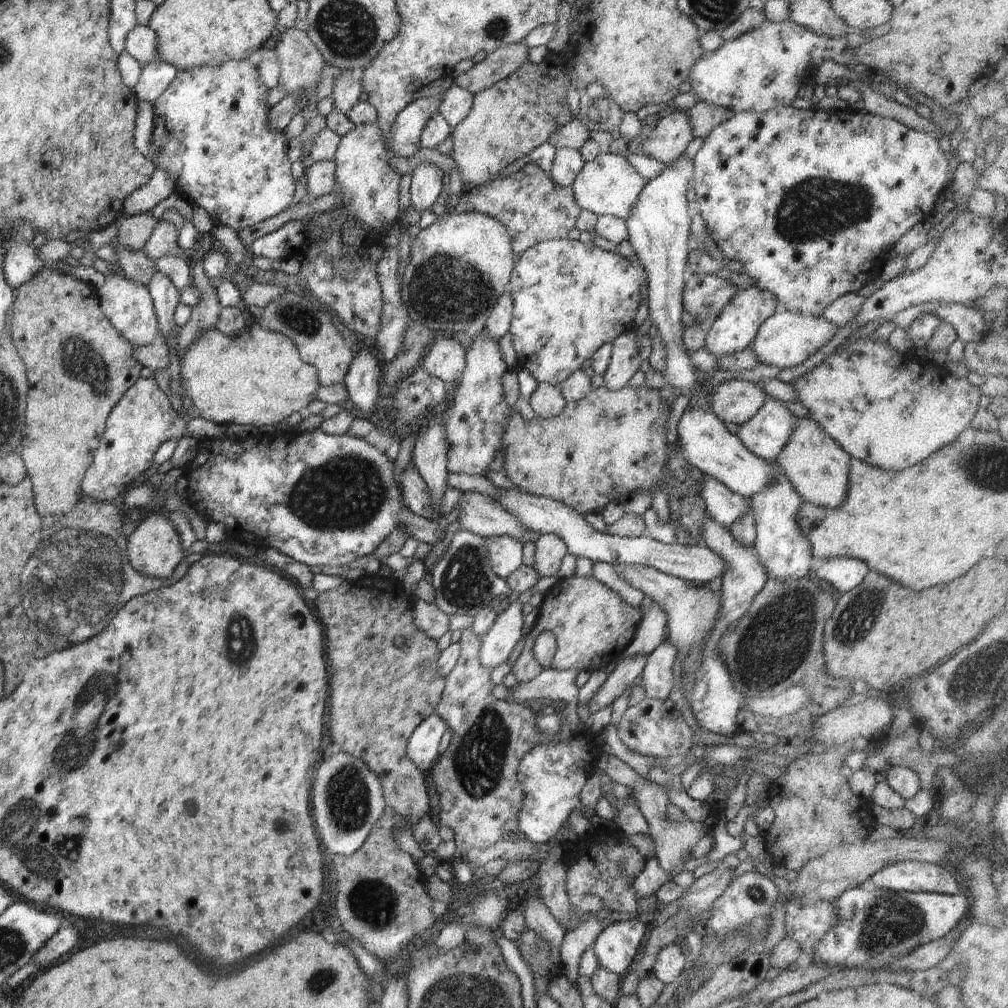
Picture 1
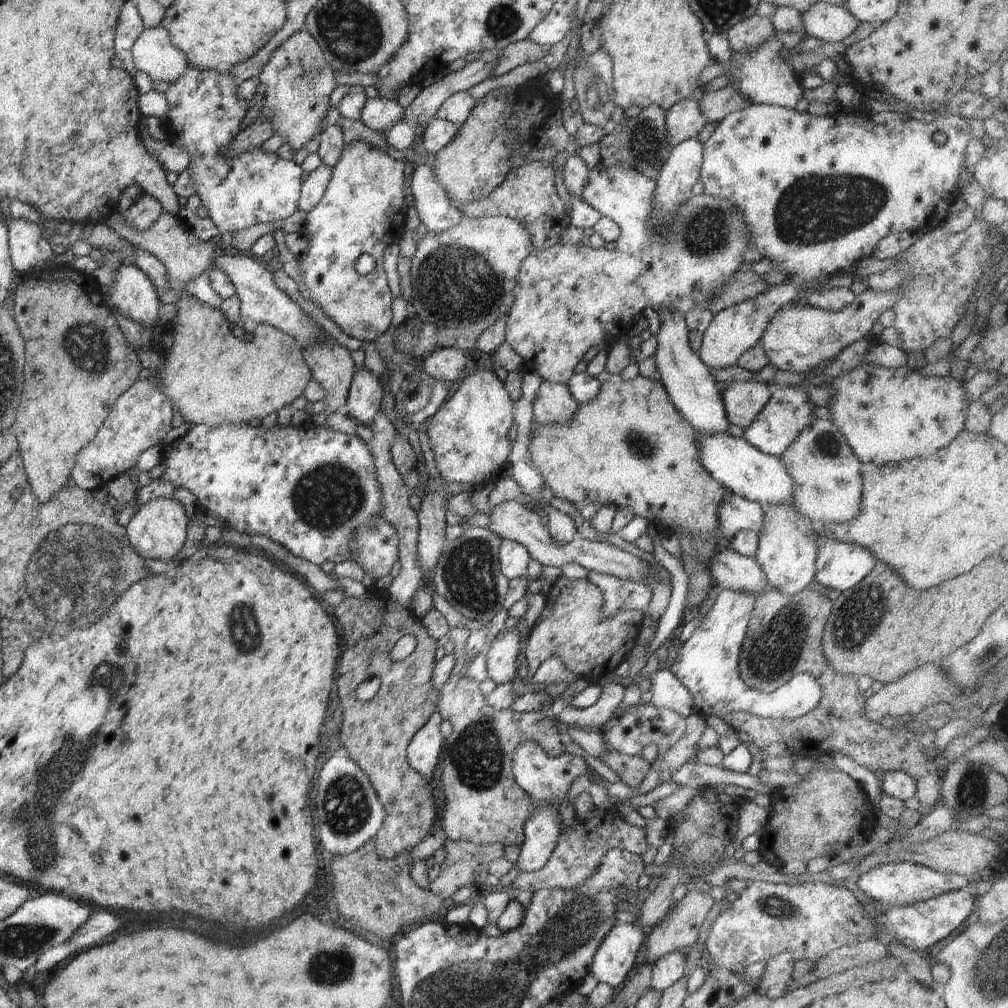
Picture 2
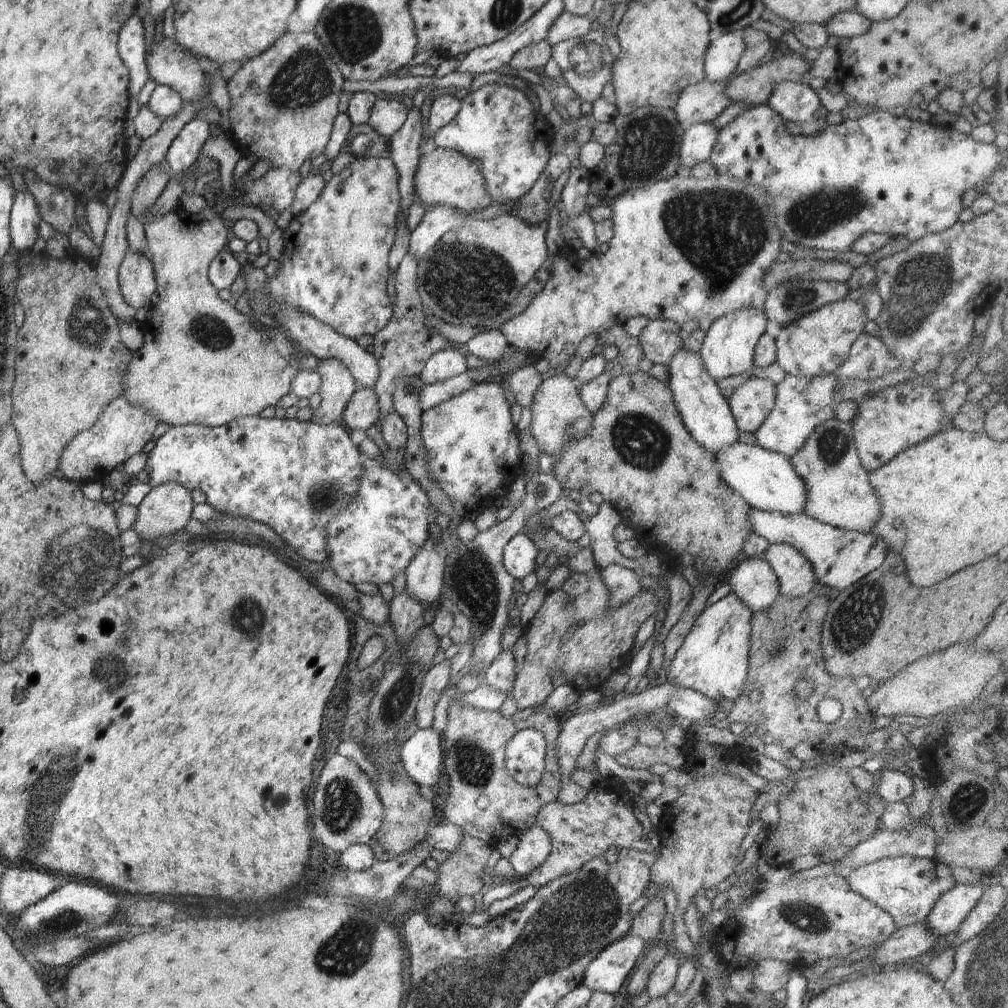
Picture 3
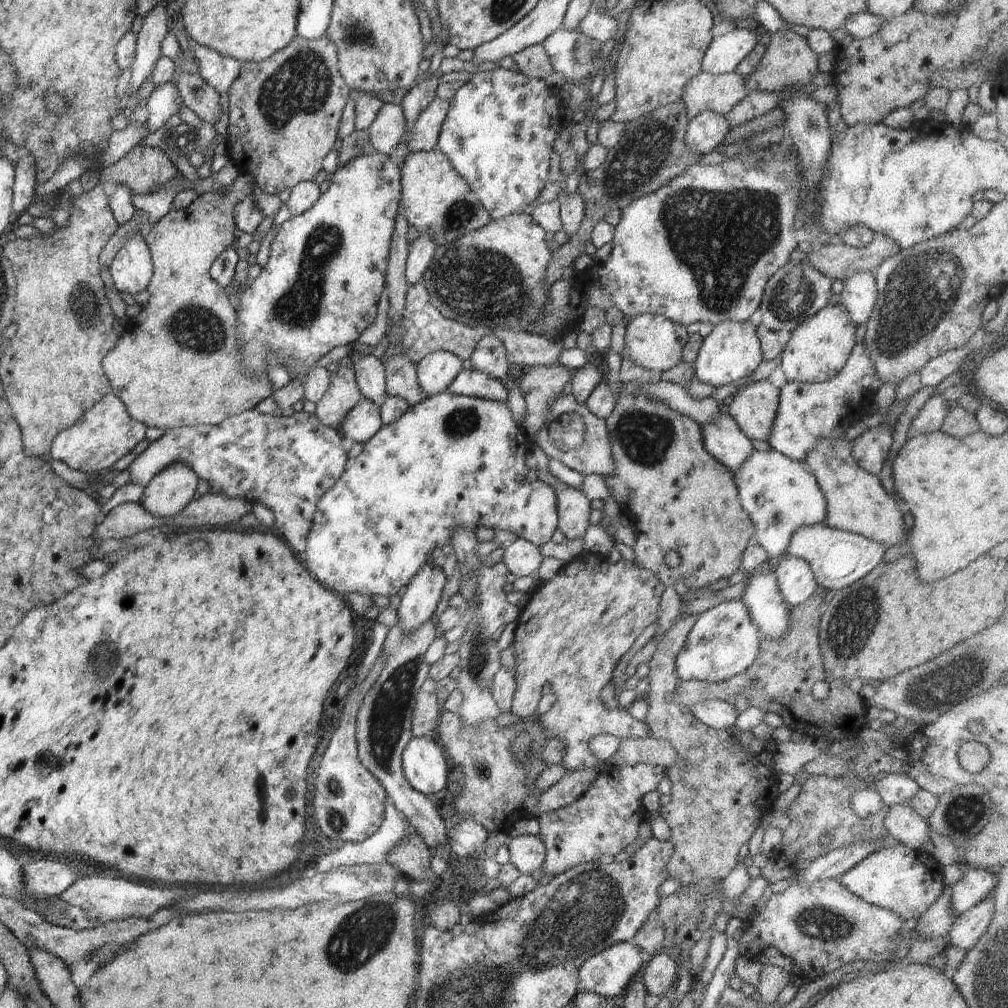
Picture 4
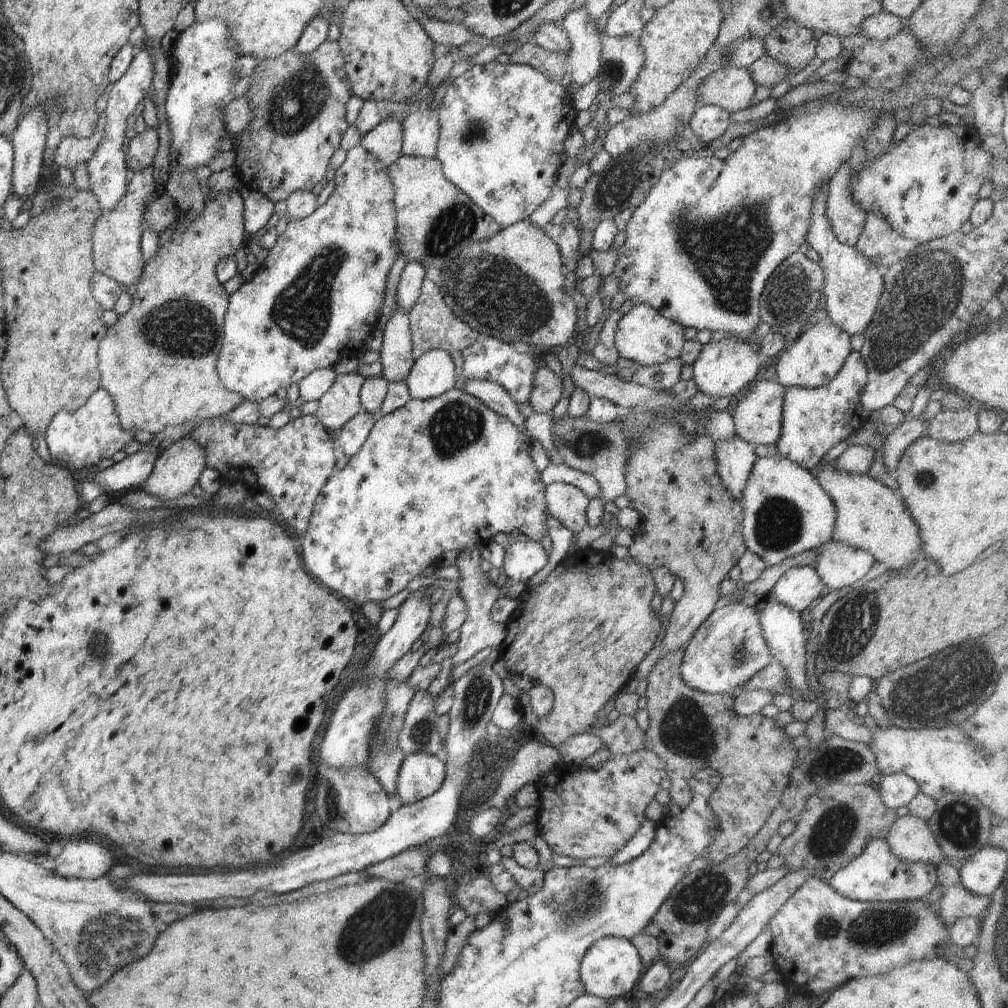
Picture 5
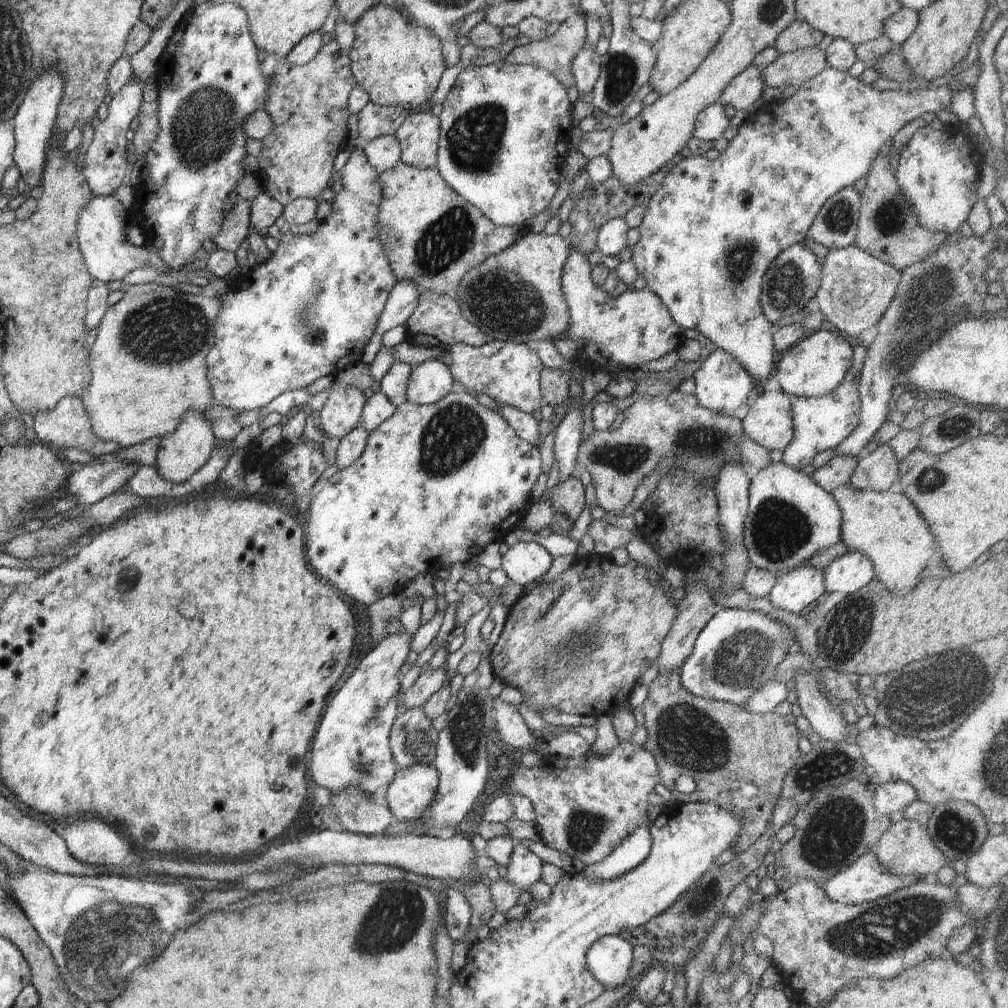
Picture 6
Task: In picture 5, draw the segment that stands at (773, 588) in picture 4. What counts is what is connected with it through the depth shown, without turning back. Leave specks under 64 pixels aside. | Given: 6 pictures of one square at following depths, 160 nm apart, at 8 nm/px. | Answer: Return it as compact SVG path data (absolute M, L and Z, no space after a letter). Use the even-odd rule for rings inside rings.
M772 593L766 595L764 608L758 611L762 636L766 639L770 647L772 656L776 662L780 662L785 668L786 676L792 684L803 694L812 693L808 687L808 678L806 677L807 660L807 640L808 634L804 629L801 613L792 610L789 606L778 602Z

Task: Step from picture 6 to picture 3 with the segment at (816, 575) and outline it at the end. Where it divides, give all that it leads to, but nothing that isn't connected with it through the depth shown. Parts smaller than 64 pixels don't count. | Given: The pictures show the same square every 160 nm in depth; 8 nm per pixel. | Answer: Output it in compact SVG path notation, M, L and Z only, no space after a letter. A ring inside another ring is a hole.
M769 543L762 558L775 572L780 594L788 598L804 596L817 582L808 559L791 544Z

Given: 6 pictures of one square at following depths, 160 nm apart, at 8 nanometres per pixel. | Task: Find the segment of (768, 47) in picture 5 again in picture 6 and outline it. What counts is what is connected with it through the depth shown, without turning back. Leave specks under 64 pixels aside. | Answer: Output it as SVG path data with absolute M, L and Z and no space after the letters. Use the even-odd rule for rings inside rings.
M798 18L776 38L774 47L782 55L802 48L818 47L824 37L825 35L822 32L812 28L803 19Z

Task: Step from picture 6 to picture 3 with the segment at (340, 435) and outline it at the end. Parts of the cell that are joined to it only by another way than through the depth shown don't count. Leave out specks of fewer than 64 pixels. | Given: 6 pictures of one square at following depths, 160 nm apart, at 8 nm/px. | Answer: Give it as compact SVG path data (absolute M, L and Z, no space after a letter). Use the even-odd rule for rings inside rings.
M334 357L319 359L315 371L321 378L321 403L313 410L310 421L322 426L340 425L348 401L361 385L354 380L348 366Z

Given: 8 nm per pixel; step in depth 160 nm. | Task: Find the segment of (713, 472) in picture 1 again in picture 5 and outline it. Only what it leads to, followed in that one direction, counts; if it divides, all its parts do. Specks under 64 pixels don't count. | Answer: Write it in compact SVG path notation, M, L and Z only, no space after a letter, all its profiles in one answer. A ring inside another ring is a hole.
M779 453L763 458L757 457L738 501L743 508L741 525L743 526L742 534L745 547L751 553L765 560L768 566L777 565L780 561L801 552L814 550L833 538L837 519L834 502L808 469Z

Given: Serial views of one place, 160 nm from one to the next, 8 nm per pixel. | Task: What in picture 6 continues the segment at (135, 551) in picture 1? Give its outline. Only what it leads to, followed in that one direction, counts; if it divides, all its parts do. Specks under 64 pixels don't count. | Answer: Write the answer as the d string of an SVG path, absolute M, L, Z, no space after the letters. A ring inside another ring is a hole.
M197 411L185 413L178 427L168 438L162 438L160 450L158 450L157 474L171 484L183 484L187 482L208 460L215 448L217 438L212 424L204 419L204 416Z

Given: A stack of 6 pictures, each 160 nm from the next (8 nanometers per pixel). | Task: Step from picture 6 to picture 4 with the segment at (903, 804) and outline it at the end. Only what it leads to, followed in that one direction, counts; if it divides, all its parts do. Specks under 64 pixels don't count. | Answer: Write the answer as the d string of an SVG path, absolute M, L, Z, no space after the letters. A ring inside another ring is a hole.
M898 772L880 776L871 783L871 786L882 798L886 809L912 799L920 789L908 774L899 774Z

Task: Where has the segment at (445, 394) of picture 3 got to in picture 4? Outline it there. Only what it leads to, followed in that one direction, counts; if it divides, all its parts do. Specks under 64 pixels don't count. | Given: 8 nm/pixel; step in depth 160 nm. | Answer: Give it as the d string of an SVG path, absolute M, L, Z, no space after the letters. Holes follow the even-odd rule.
M469 369L462 370L446 393L463 395L466 397L494 400L506 405L509 392L502 385L500 380L494 379L484 372Z

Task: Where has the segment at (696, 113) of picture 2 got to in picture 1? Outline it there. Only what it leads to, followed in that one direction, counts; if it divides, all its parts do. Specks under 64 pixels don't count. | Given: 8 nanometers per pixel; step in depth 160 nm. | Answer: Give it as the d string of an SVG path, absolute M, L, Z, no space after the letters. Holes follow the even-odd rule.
M671 109L660 116L651 140L640 142L642 155L662 163L672 163L685 154L688 144L696 137L687 112Z

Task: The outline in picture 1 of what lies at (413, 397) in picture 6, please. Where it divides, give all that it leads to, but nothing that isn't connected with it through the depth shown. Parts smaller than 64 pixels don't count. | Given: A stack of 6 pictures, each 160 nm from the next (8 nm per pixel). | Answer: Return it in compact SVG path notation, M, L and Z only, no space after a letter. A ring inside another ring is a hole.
M440 336L432 342L420 368L448 385L456 384L464 373L466 354L466 348L456 338Z

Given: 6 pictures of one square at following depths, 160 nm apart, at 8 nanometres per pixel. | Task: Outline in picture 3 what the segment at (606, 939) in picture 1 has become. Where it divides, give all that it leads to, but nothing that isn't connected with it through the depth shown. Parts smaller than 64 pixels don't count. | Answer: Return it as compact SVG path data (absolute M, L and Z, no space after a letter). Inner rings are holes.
M634 933L625 934L588 964L582 984L591 991L616 994L628 981L628 975L648 946L643 938Z

